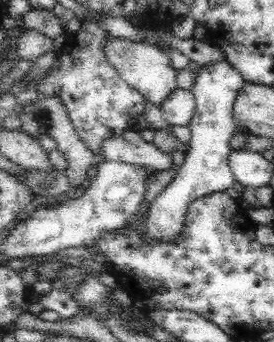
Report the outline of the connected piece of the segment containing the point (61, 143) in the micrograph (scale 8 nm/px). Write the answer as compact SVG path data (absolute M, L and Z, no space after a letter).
M58 95L50 96L44 100L41 96L38 96L38 100L25 109L22 123L24 123L24 132L36 138L36 136L48 135L51 136L56 142L57 149L62 151L68 159L68 168L66 168L66 178L71 188L81 188L82 184L88 181L87 172L94 164L99 164L104 160L102 154L94 154L90 152L86 145L76 136L72 125L66 117L66 111L64 111L61 102L59 102Z

